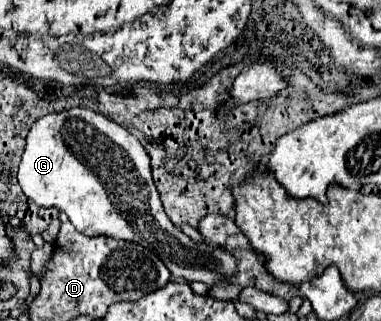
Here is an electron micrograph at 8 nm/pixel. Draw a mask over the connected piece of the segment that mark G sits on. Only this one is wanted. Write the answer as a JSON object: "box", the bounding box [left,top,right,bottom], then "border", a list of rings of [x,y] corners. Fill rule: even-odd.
{"box":[18,107,238,287],"border":[[[72,107],[62,113],[52,113],[38,119],[28,137],[26,149],[20,161],[18,183],[28,199],[32,199],[40,207],[56,207],[68,215],[72,225],[88,237],[104,235],[122,241],[134,241],[142,247],[154,251],[170,273],[182,281],[202,281],[208,287],[214,287],[232,275],[238,273],[238,261],[224,247],[210,245],[204,241],[192,241],[180,227],[176,227],[164,213],[156,185],[150,173],[150,157],[140,145],[140,141],[128,133],[122,125],[112,119],[94,113],[88,107]]]}

